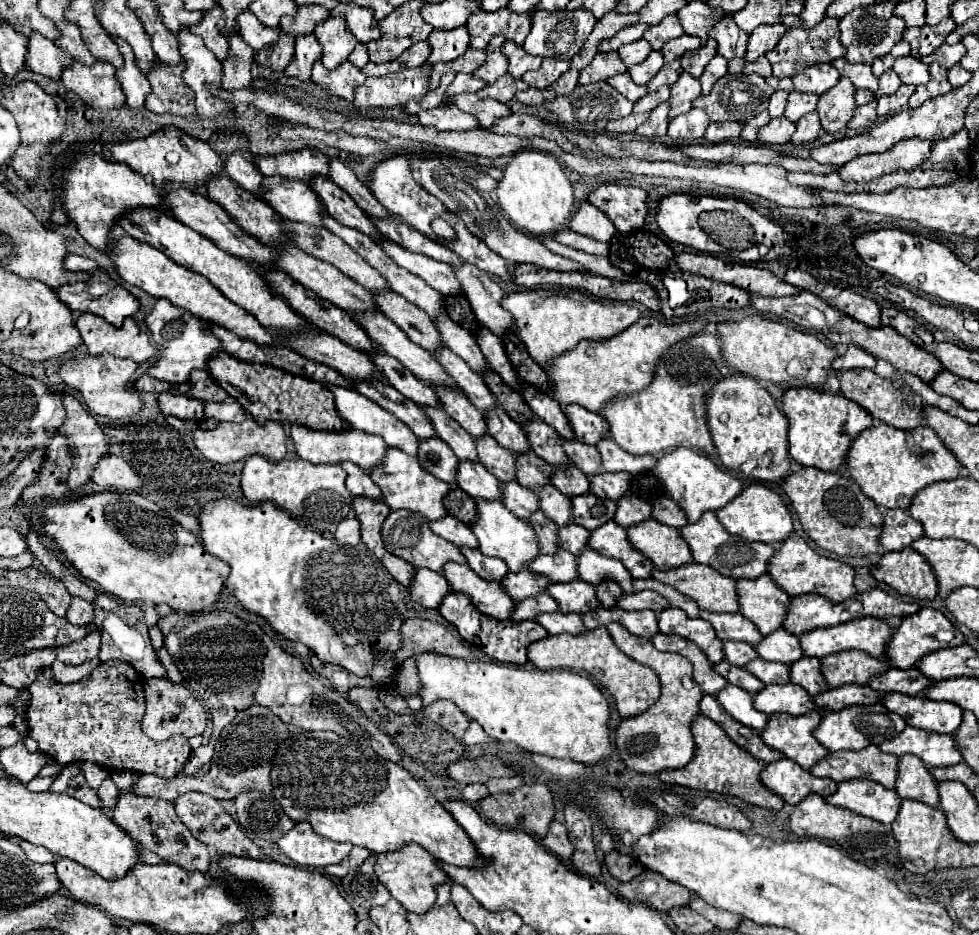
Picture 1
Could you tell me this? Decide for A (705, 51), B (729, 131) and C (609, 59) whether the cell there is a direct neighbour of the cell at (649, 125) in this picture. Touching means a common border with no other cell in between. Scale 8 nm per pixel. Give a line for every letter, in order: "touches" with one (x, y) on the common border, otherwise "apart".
A: apart
B: apart
C: apart

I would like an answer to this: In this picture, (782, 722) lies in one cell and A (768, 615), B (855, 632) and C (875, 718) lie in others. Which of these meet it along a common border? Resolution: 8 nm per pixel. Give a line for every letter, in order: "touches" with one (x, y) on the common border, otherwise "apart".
A: apart
B: apart
C: touches (816, 738)

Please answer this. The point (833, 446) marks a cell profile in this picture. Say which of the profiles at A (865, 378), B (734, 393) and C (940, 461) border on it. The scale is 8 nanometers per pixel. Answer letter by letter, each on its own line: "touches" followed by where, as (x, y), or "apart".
A: touches (858, 404)
B: touches (787, 429)
C: touches (851, 442)

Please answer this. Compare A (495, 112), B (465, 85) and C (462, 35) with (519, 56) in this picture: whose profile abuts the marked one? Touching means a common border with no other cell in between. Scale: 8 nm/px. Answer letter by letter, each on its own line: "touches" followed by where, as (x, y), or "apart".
A: apart
B: apart
C: apart

